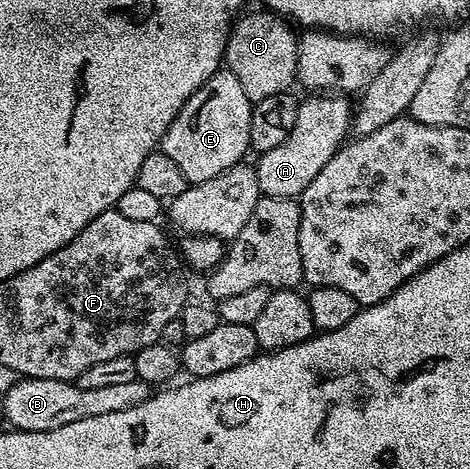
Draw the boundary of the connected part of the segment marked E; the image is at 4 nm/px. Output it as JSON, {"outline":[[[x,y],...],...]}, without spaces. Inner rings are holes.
{"outline":[[[224,68],[217,70],[191,95],[187,104],[179,108],[179,116],[171,120],[171,128],[167,128],[159,149],[167,156],[171,156],[172,162],[179,167],[179,172],[183,172],[183,176],[190,184],[215,180],[215,176],[227,172],[227,168],[242,165],[244,158],[241,157],[247,152],[250,153],[252,111],[253,103],[249,101],[247,92],[243,92],[239,80],[235,80],[235,76],[231,76],[229,70]]]}

